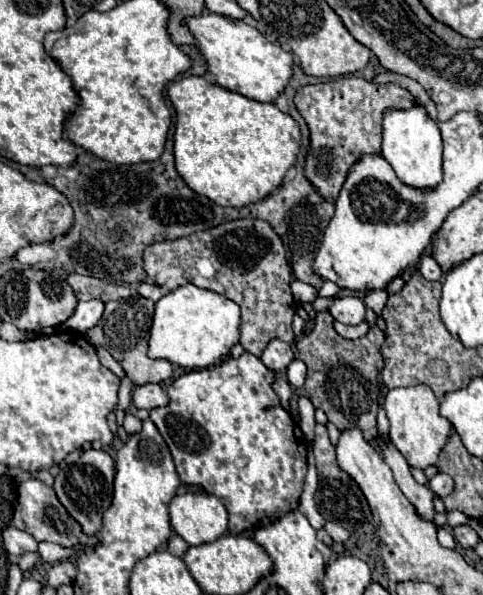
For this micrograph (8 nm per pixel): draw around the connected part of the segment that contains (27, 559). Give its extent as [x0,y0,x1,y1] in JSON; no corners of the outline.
[17,553,39,579]

